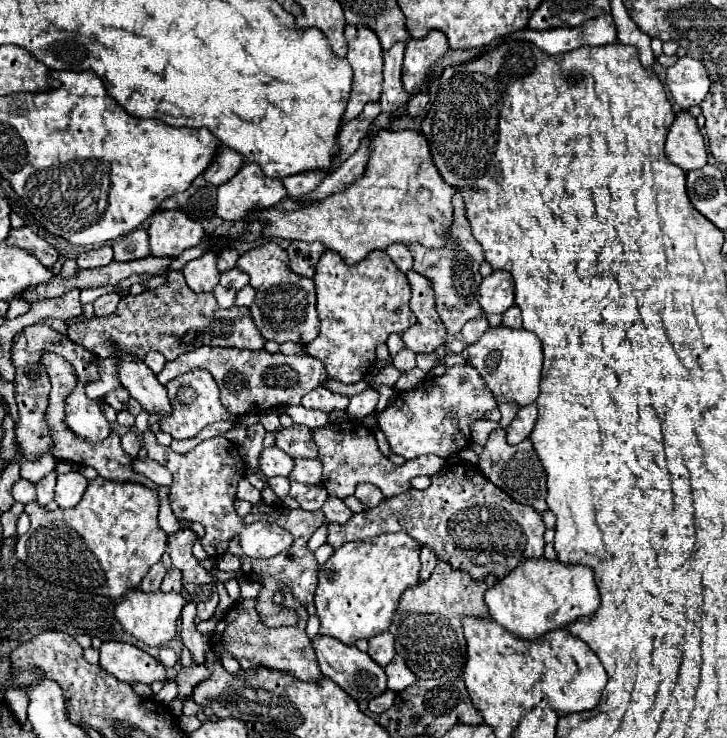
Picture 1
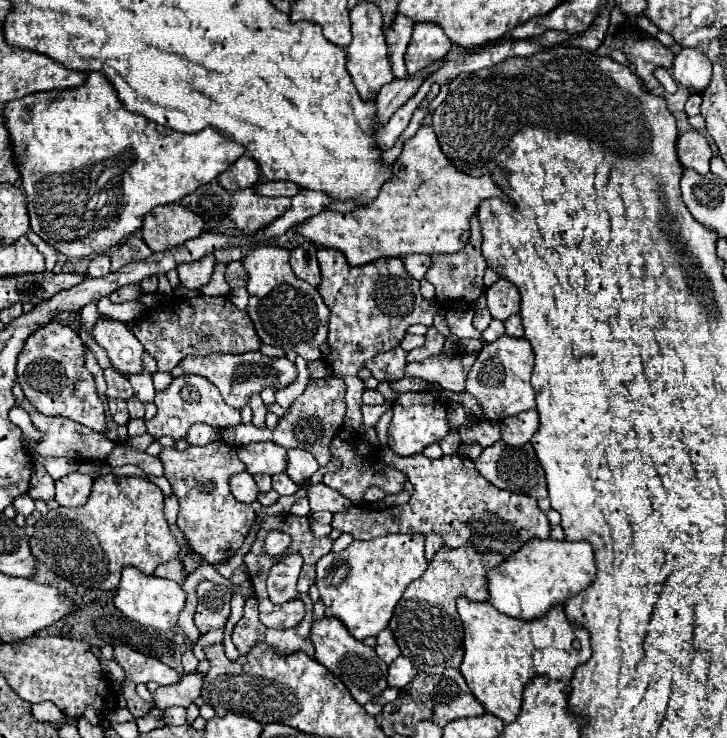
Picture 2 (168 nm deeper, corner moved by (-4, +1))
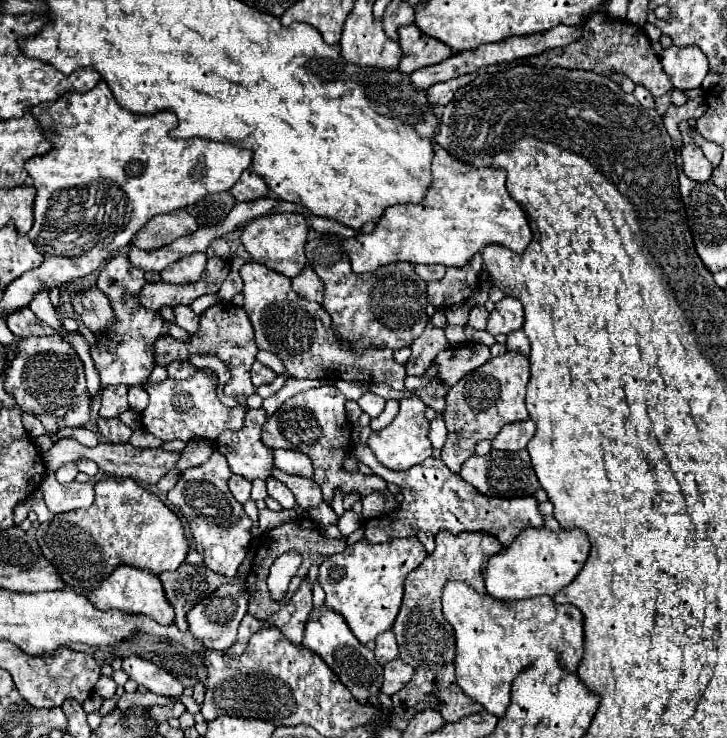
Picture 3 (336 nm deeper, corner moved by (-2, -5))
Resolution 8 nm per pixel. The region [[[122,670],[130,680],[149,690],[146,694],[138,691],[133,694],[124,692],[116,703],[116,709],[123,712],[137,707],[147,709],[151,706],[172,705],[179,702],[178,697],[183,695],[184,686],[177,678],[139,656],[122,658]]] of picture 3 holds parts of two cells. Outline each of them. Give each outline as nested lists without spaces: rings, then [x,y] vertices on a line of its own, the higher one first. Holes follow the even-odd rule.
[[[139,656],[122,658],[122,670],[130,680],[138,685],[142,684],[151,693],[167,697],[183,695],[184,686],[178,682],[177,678]]]
[[[138,691],[133,694],[124,692],[116,703],[116,709],[126,712],[126,710],[137,707],[147,709],[151,708],[151,706],[167,706],[169,704],[175,704],[176,702],[179,702],[178,697],[160,696],[151,693],[151,691],[148,691],[146,694]]]

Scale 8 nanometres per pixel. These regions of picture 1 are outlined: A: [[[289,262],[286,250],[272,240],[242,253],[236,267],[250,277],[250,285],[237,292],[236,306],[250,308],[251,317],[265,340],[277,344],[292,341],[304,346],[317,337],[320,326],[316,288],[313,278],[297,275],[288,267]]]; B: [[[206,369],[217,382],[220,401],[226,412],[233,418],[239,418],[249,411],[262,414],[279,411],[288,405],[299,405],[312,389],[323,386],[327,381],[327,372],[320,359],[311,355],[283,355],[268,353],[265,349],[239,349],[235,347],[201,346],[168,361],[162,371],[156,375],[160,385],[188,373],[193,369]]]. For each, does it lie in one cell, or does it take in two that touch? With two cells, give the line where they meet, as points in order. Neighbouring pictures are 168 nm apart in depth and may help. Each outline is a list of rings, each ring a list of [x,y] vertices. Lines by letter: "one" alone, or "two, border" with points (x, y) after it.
A: two, border (250, 283), (256, 291), (255, 299), (250, 308)
B: one

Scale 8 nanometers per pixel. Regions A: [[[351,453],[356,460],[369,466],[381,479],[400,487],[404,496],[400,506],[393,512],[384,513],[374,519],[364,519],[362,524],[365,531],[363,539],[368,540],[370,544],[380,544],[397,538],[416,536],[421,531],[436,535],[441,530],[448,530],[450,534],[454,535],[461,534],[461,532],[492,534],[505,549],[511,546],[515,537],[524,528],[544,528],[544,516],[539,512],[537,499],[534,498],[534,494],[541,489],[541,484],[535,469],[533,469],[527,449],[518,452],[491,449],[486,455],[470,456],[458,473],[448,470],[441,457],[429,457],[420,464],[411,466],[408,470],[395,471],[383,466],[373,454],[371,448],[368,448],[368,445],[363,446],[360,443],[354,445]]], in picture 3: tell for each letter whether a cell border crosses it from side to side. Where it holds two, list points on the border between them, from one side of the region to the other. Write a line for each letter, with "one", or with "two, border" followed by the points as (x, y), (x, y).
A: two, border (457, 473), (479, 492), (487, 495), (503, 497), (533, 496)

